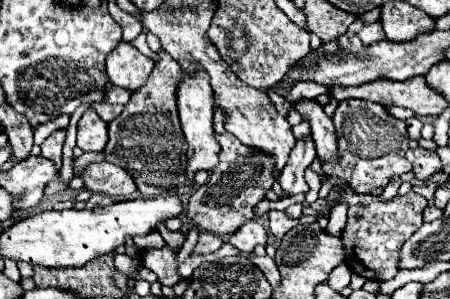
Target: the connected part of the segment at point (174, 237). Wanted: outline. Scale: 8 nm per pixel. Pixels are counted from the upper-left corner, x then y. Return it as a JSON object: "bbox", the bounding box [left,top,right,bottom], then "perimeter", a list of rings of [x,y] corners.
{"bbox":[156,223,187,249],"perimeter":[[[164,223],[159,224],[156,229],[163,237],[165,243],[171,247],[171,249],[180,249],[187,238],[186,235],[180,231],[169,231],[165,227]]]}

